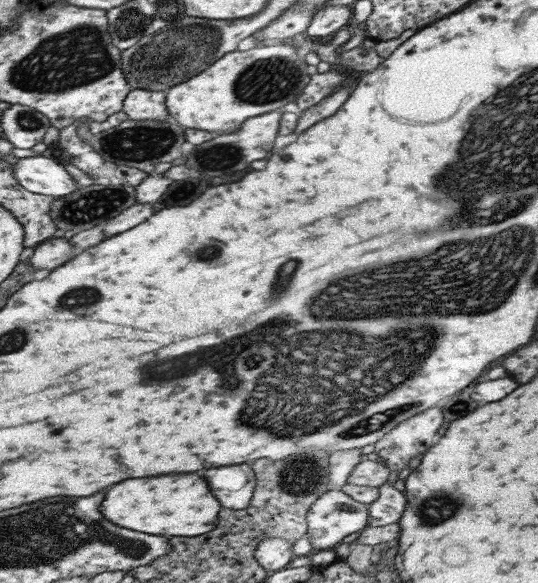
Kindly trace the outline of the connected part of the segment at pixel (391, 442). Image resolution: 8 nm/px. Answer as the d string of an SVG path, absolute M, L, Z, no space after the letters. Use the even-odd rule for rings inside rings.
M438 406L428 408L402 421L374 443L374 453L388 470L401 470L410 458L432 446L432 438L442 426L442 412Z

